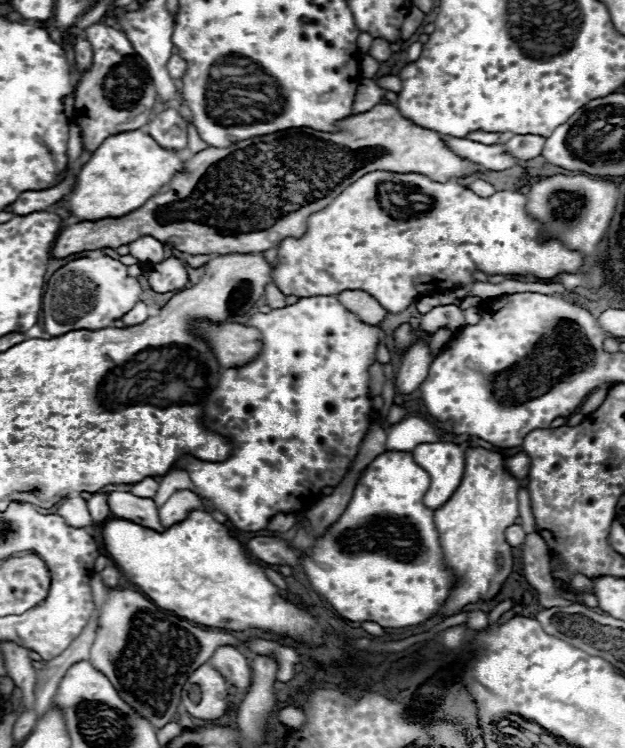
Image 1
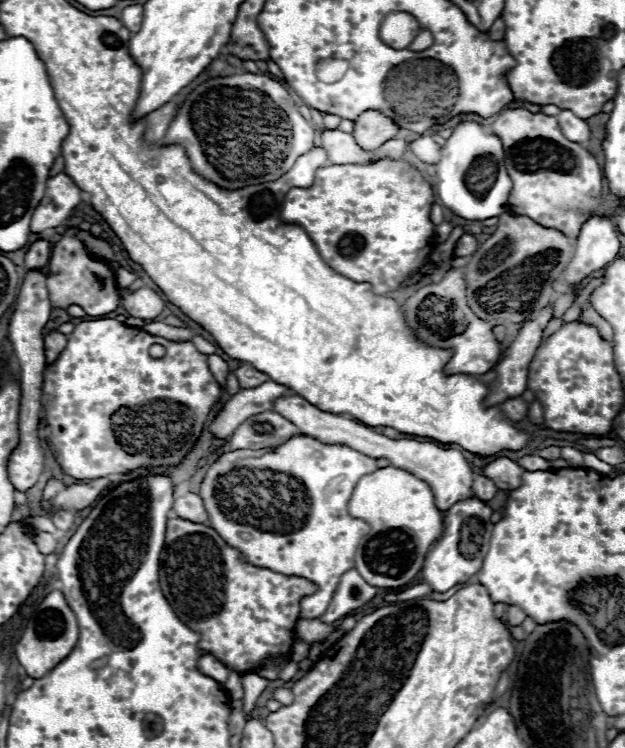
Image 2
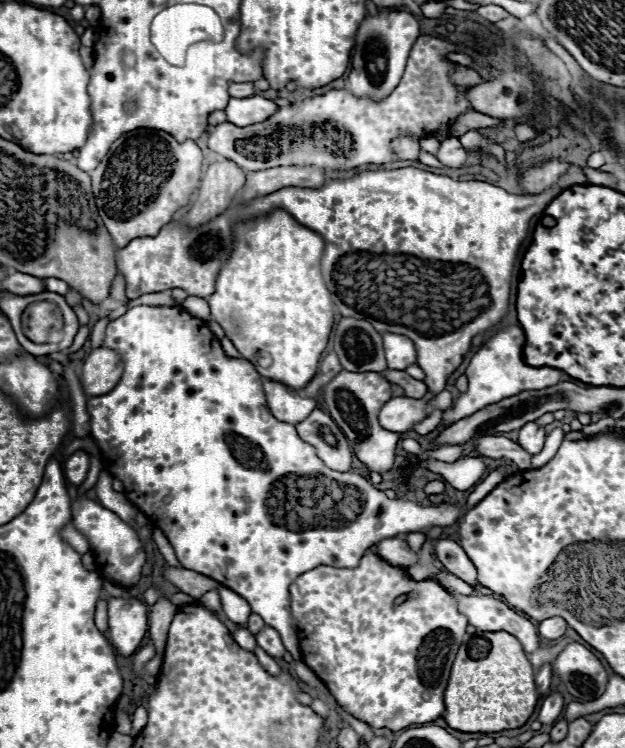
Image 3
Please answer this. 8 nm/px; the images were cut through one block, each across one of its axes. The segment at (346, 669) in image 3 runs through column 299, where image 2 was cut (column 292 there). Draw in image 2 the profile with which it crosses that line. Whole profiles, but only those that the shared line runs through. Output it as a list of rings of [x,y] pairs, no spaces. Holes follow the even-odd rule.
[[[170,518],[166,526],[166,542],[160,554],[160,588],[178,618],[202,634],[198,642],[200,650],[216,656],[222,664],[232,666],[240,674],[246,670],[254,672],[266,654],[280,656],[290,652],[294,626],[300,612],[300,598],[316,590],[316,586],[304,578],[284,576],[240,560],[238,550],[228,546],[214,528],[182,518]]]

